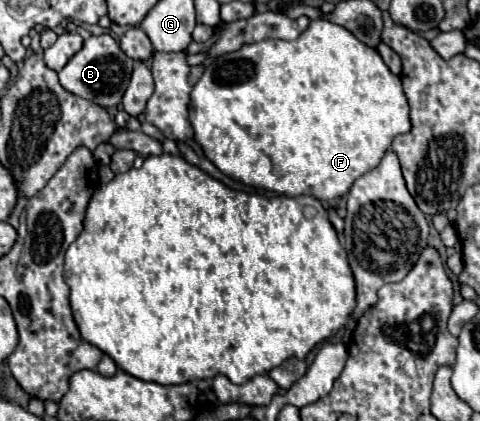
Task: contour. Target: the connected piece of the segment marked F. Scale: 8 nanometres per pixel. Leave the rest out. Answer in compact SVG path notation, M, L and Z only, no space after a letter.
M313 20L309 24L307 32L303 32L295 42L263 40L263 42L247 44L247 46L243 46L237 52L219 56L205 70L201 80L195 84L195 88L191 92L189 112L191 112L193 130L195 130L195 142L203 148L205 156L223 174L227 174L229 178L233 178L235 182L241 182L245 186L253 186L253 188L261 188L261 190L271 190L271 192L285 194L285 196L291 196L291 198L293 196L301 196L301 194L309 194L309 196L315 196L317 200L323 200L323 202L333 202L335 198L345 196L359 176L363 176L365 172L373 170L381 162L381 158L389 150L393 138L411 130L409 102L405 98L405 92L403 92L403 86L401 86L401 78L395 76L389 70L389 66L383 62L381 54L375 48L363 44L349 30L345 30L343 26L337 26L337 24L329 22L329 20Z

